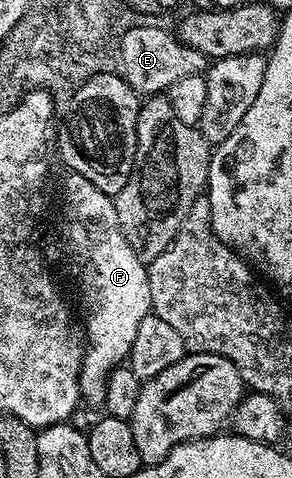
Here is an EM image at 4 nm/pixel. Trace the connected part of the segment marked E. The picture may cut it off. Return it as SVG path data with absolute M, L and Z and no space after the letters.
M131 27L122 32L118 47L117 67L123 79L133 90L143 97L166 92L181 77L204 74L209 60L197 49L189 49L179 40L178 34L166 31L163 27Z

